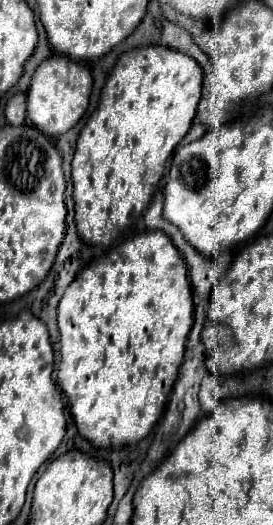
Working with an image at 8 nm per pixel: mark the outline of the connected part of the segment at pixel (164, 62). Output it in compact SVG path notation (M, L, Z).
M160 44L138 46L124 52L114 64L102 94L100 104L82 128L76 152L72 160L72 182L74 182L74 206L76 206L76 228L84 242L108 246L114 242L120 230L128 228L132 214L140 214L152 200L154 188L160 182L164 166L186 136L196 114L196 106L202 90L202 70L188 54L166 48Z

